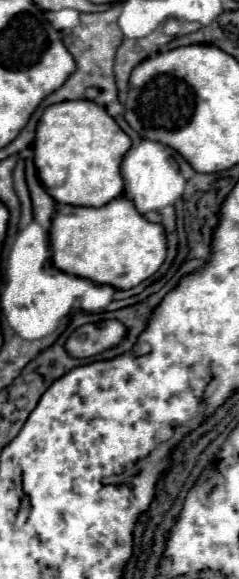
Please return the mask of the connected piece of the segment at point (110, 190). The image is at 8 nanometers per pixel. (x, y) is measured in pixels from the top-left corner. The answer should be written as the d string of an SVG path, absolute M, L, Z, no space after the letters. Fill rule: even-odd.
M70 100L44 110L34 140L34 164L44 190L60 204L104 206L122 194L120 162L132 146L108 112L90 100Z

